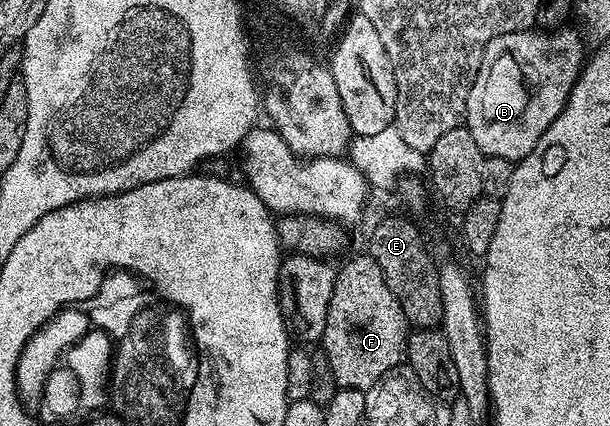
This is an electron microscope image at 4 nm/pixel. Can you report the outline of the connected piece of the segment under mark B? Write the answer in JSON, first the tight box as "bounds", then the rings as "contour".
{"bounds":[465,27,585,163],"contour":[[[532,27],[501,35],[485,47],[477,79],[469,91],[465,118],[465,128],[473,135],[484,157],[518,163],[537,147],[537,139],[561,115],[585,64],[580,30],[571,28]]]}

